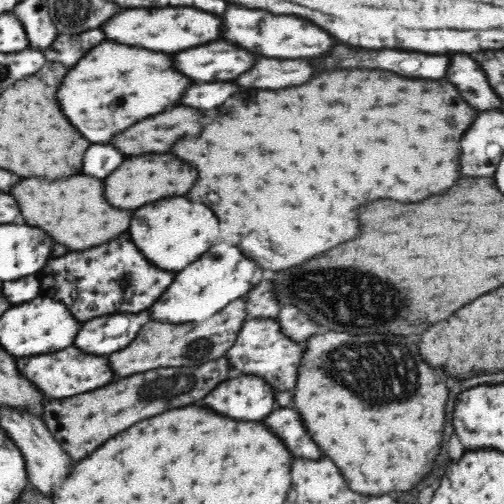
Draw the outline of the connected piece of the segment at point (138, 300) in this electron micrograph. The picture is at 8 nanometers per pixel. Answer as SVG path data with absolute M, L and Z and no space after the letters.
M124 232L100 246L94 246L90 250L84 252L70 252L62 258L54 258L46 264L46 268L42 272L38 272L38 280L40 280L40 296L52 297L62 301L68 309L80 322L88 322L96 316L126 314L126 312L134 312L138 314L142 310L148 310L156 298L160 298L160 294L164 294L164 290L172 284L174 274L160 270L156 266L152 266L144 254L140 254L140 250L136 250L136 244L132 242L130 234Z

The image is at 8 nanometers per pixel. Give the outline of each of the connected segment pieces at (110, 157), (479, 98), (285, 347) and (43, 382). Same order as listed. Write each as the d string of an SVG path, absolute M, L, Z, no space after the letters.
M92 144L82 160L82 172L96 176L96 178L106 178L124 162L124 154L112 146L112 144Z
M452 56L448 80L458 88L462 98L478 110L502 108L498 96L494 96L484 72L478 70L478 64L470 56Z
M276 318L247 319L240 328L234 344L226 351L230 368L244 374L262 376L276 390L292 390L298 380L298 366L304 354L304 346L282 334L280 322Z
M68 346L66 350L60 350L56 354L42 354L34 358L20 358L18 360L18 370L34 382L46 396L52 398L68 398L76 396L82 392L96 390L100 386L106 386L112 382L112 368L108 364L106 356L96 356L96 354L84 354L82 350Z

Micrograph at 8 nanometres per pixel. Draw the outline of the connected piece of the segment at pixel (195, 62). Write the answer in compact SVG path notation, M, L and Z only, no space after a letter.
M226 40L220 42L210 42L206 46L198 46L186 52L180 52L174 56L176 68L190 76L192 80L204 80L204 82L212 82L212 80L234 80L236 76L240 76L242 72L246 72L248 68L252 68L252 52L240 48L240 46L232 46Z

